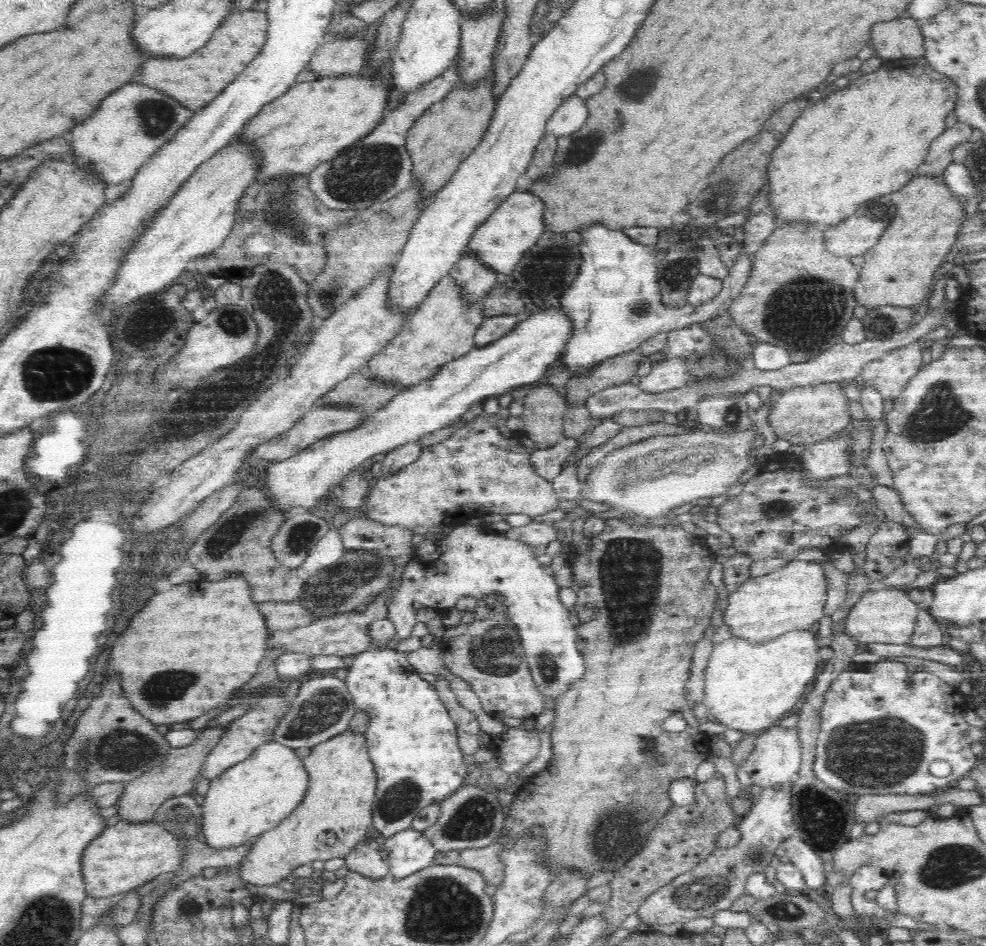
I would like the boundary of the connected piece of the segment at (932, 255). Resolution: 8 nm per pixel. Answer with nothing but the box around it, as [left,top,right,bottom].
[854,175,967,310]

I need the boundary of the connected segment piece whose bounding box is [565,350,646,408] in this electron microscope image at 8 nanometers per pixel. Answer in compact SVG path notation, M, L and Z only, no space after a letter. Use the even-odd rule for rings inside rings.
M636 350L608 358L592 368L588 374L576 374L566 382L568 408L583 406L586 400L600 390L628 383L635 376L638 365L645 359L644 354Z

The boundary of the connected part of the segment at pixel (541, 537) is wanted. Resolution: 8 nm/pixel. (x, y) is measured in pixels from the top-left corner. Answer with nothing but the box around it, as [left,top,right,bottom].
[504,520,558,556]

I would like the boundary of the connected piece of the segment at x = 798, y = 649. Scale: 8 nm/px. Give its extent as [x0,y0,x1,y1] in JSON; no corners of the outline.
[703,629,820,735]

